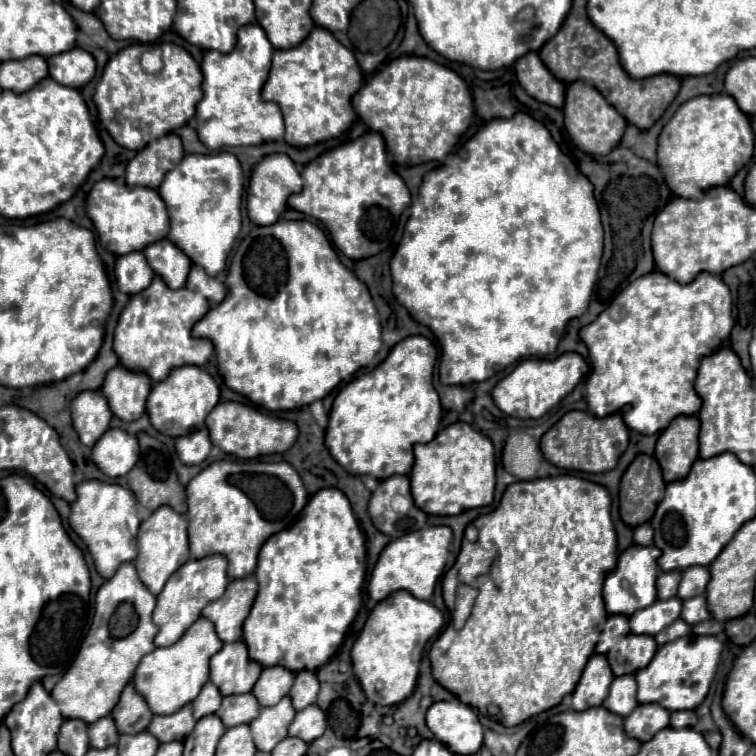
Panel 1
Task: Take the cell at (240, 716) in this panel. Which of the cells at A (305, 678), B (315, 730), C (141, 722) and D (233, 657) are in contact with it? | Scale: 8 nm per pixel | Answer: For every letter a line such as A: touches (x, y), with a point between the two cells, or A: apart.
A: apart
B: apart
C: apart
D: touches (237, 694)

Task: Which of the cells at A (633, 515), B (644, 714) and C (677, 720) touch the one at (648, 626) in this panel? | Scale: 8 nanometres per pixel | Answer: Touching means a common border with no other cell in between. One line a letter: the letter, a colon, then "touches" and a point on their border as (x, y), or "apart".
A: apart
B: apart
C: apart

